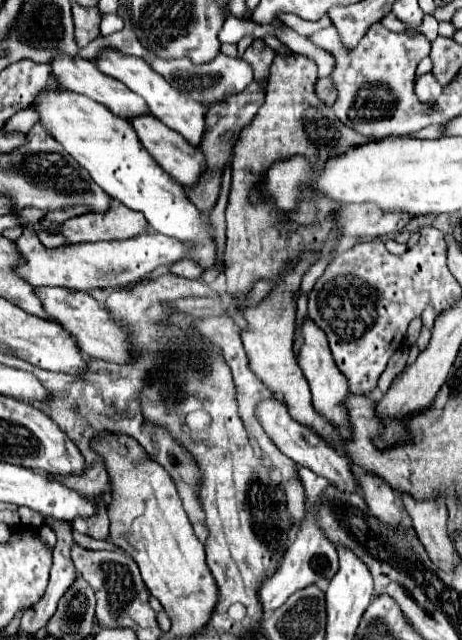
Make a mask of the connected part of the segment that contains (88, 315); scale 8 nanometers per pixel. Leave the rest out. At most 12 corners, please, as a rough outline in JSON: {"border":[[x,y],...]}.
{"border":[[34,287],[84,355],[130,361],[126,331],[88,293]]}

